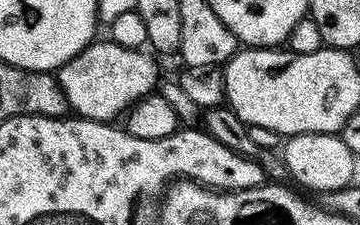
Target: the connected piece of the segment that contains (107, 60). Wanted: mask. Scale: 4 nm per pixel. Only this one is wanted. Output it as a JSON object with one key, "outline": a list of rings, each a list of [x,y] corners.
{"outline":[[[98,39],[68,59],[68,63],[57,70],[56,76],[66,96],[67,106],[77,116],[85,117],[87,121],[110,123],[121,118],[139,99],[151,96],[159,88],[158,65],[153,59],[141,48],[129,49],[118,46],[111,39]]]}

